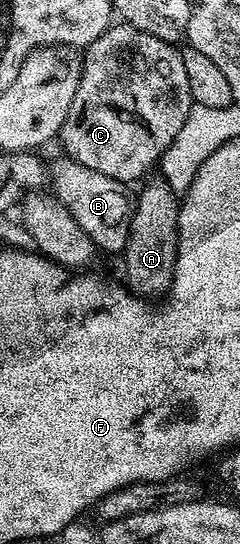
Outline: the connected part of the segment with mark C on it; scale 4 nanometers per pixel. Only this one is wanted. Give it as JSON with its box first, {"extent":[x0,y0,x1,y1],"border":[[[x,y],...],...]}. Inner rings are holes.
{"extent":[58,21,193,185],"border":[[[123,21],[108,26],[86,48],[83,56],[78,93],[74,93],[74,101],[70,101],[66,121],[58,136],[59,142],[64,142],[63,154],[86,165],[86,169],[106,173],[106,177],[114,177],[114,181],[125,185],[132,185],[135,179],[143,180],[143,175],[159,164],[174,137],[178,137],[193,105],[186,65],[182,65],[182,54],[176,50],[173,44],[142,33],[142,29]]]}

